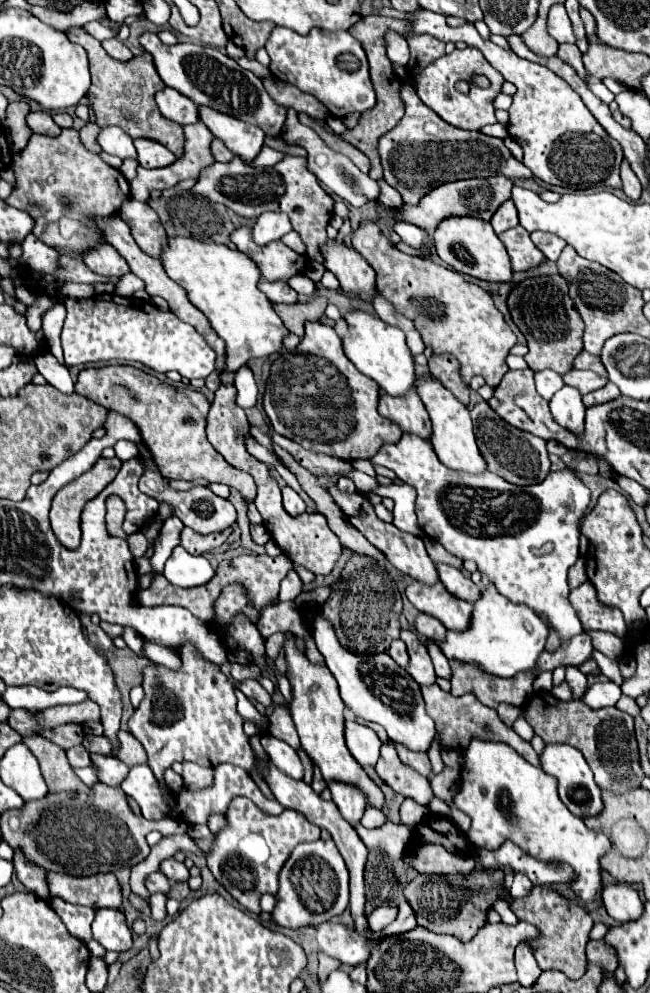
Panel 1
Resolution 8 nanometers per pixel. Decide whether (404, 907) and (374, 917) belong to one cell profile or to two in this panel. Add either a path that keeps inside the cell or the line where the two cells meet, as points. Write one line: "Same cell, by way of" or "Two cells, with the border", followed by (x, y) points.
Two cells, with the border (375, 932), (384, 930), (385, 928), (387, 928), (387, 926), (390, 926), (396, 920), (396, 915), (398, 915), (397, 907)

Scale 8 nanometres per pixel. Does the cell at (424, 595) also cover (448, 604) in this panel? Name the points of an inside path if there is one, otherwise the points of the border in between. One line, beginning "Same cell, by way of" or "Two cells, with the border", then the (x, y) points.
Same cell, by way of (435, 601)

